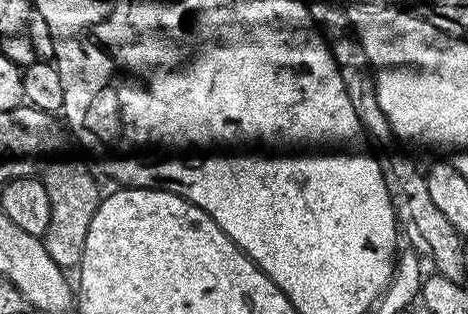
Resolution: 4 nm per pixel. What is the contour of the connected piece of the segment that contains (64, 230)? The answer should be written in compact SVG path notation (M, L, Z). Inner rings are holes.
M49 160L45 164L45 171L40 178L46 187L46 193L50 200L50 224L42 238L50 259L58 263L60 268L77 268L80 264L82 251L85 250L86 232L90 229L90 222L94 217L94 211L100 205L102 192L96 187L96 181L87 167L78 161Z

